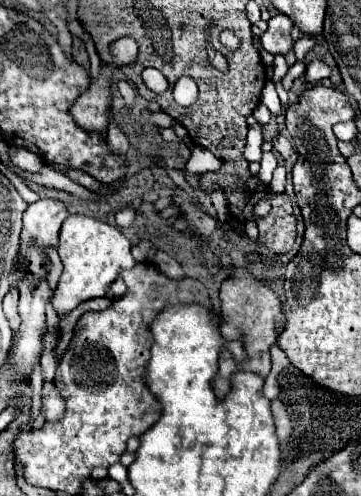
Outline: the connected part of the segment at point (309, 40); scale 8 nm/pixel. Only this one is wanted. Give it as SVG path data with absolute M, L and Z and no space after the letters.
M303 35L303 37L295 43L295 55L297 55L297 59L305 59L307 51L309 51L311 47L315 47L315 43L317 43L317 37Z

